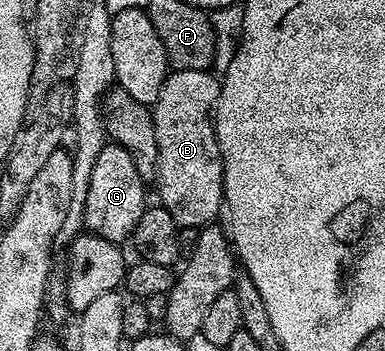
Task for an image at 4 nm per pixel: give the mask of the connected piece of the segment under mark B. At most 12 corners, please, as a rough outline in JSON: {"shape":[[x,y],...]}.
{"shape":[[167,72],[152,107],[161,208],[224,209],[213,72]]}

